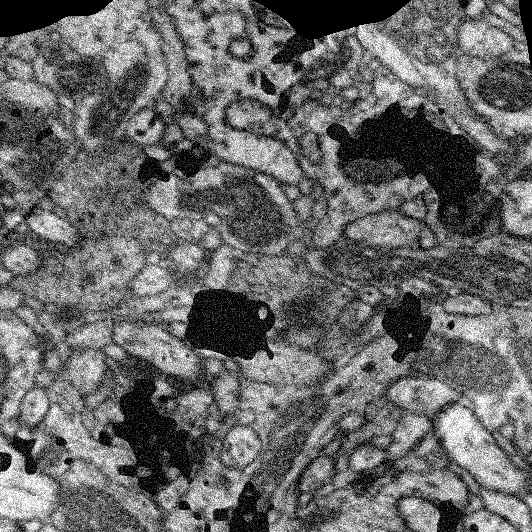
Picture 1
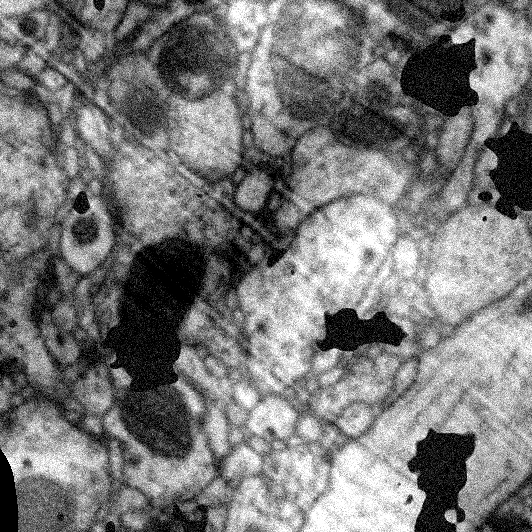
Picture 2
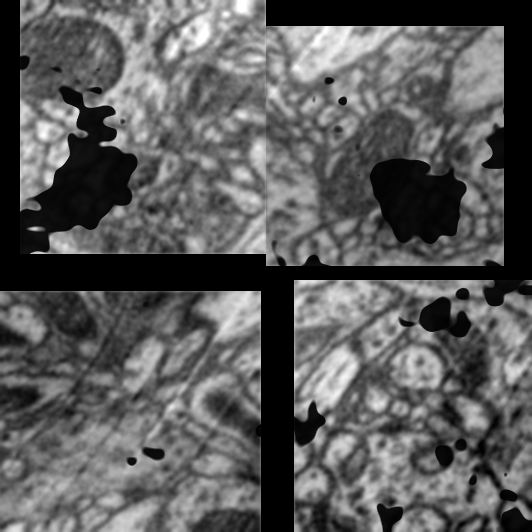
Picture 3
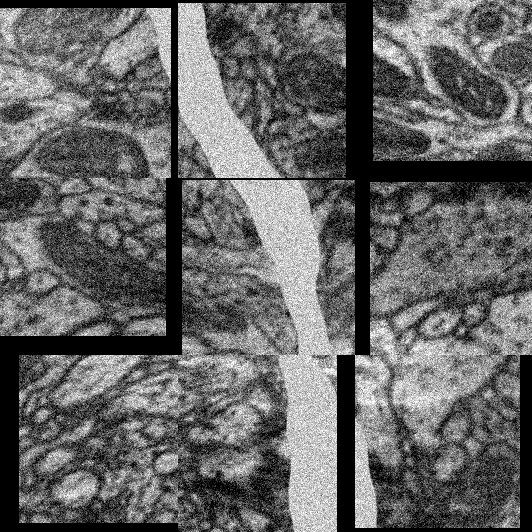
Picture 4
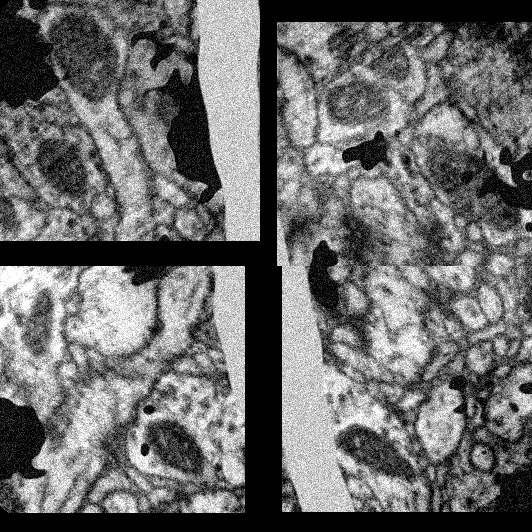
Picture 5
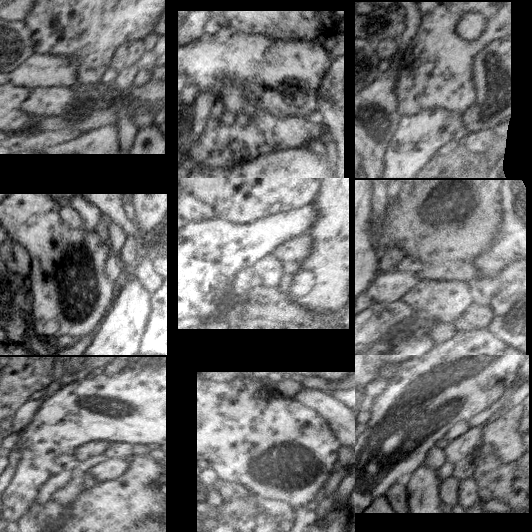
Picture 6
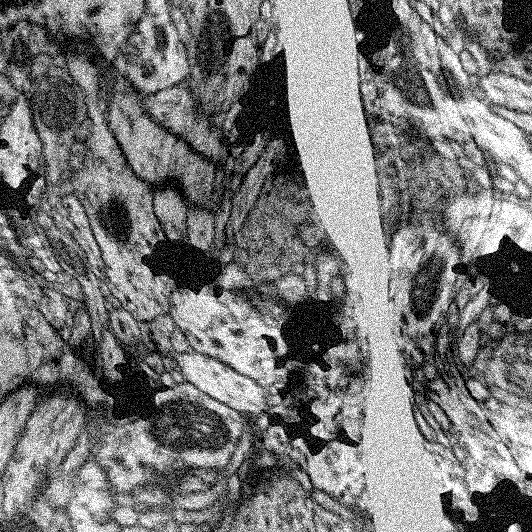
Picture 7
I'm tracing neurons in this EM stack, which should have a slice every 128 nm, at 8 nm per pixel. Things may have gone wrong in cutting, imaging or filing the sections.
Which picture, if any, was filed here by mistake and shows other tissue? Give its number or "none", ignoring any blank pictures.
2

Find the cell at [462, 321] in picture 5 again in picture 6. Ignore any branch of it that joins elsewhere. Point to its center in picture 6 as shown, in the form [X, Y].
[99, 147]

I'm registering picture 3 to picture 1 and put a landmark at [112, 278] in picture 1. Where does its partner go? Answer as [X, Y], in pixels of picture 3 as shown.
[71, 460]

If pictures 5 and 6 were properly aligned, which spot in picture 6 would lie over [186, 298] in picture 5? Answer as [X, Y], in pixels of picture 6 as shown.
[314, 308]

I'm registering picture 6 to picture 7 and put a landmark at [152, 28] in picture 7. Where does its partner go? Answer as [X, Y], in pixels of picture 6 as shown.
[434, 133]

